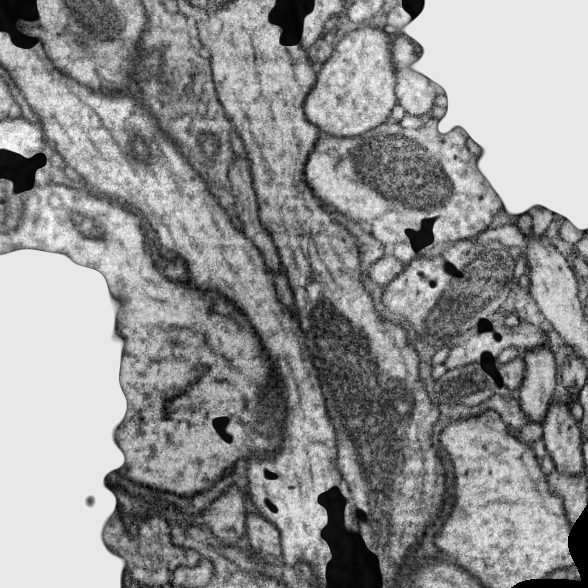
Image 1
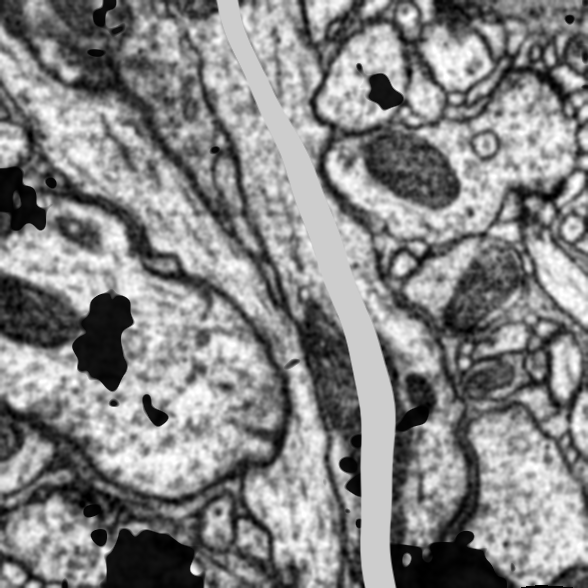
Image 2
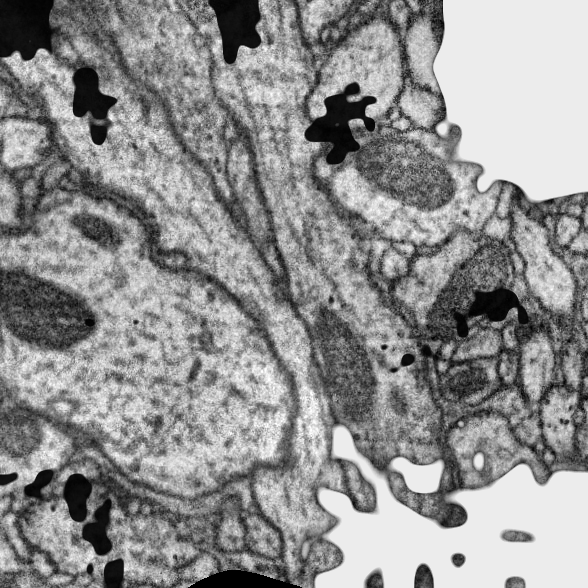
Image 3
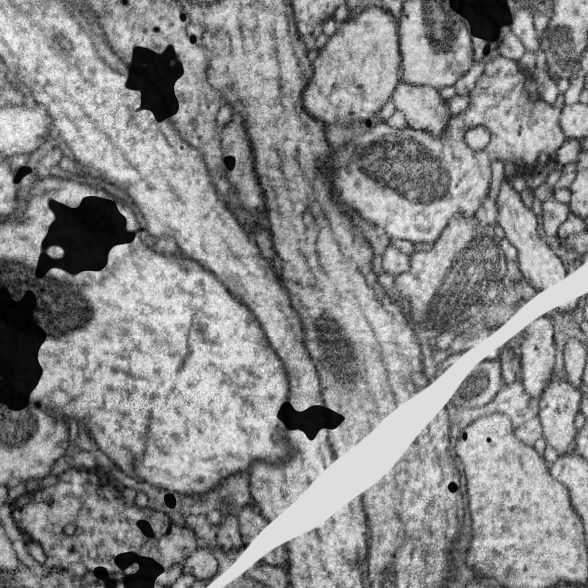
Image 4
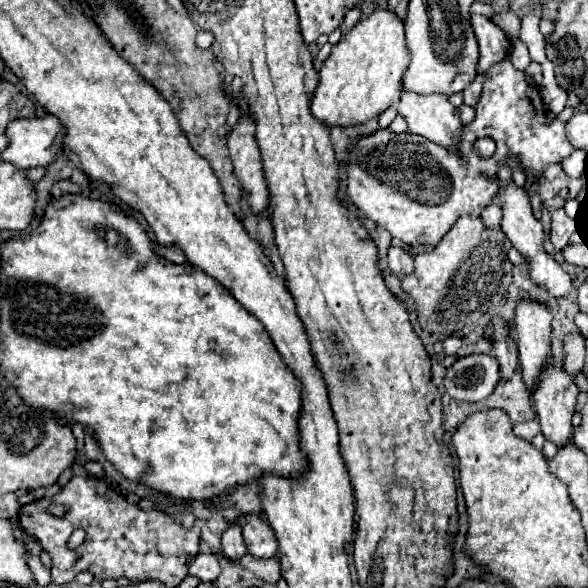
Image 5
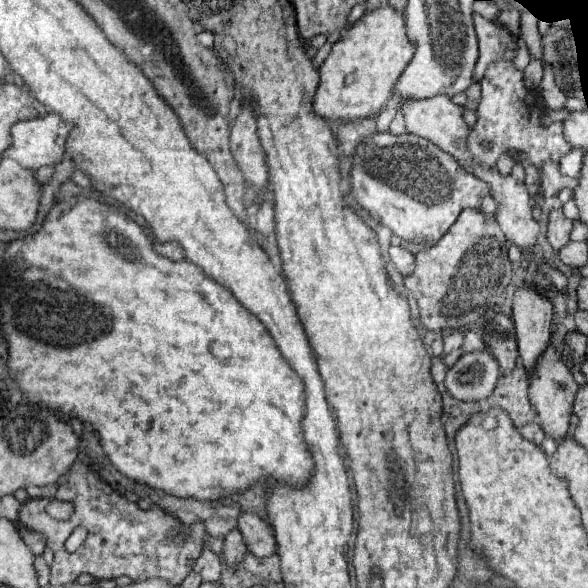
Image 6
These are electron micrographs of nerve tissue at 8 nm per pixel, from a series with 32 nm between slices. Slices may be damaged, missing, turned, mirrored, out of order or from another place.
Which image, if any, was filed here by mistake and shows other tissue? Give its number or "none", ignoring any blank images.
none

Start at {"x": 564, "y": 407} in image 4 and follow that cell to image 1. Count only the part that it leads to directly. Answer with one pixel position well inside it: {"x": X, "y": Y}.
{"x": 562, "y": 433}

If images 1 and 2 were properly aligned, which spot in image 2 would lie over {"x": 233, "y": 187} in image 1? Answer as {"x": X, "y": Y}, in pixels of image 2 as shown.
{"x": 220, "y": 190}

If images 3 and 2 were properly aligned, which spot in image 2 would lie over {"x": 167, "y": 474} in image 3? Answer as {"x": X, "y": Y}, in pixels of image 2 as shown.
{"x": 155, "y": 477}

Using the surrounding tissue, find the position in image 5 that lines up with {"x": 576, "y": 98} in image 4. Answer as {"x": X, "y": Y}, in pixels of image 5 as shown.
{"x": 584, "y": 109}

